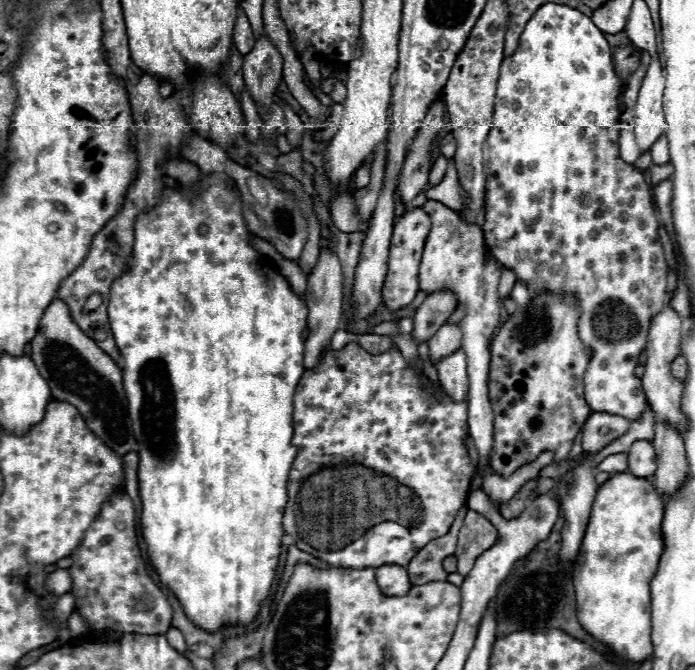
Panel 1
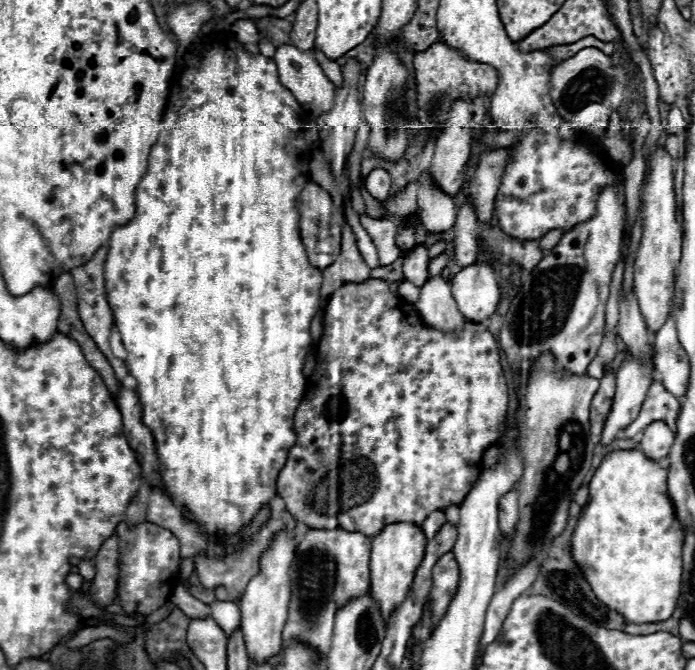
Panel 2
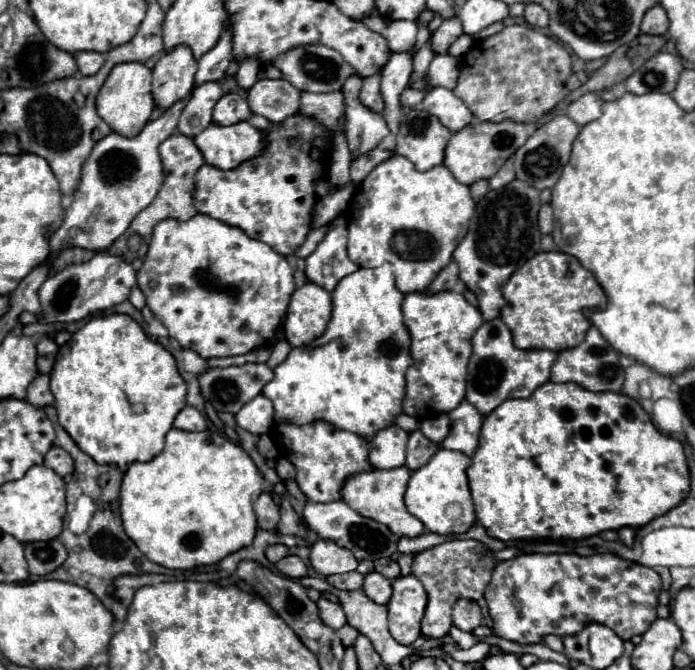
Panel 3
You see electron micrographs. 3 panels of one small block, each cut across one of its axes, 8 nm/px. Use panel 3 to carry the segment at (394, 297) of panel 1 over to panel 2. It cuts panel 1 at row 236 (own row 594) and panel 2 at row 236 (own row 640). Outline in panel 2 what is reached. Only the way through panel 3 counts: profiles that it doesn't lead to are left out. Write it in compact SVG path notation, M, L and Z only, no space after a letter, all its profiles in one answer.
M400 228L398 230L398 246L402 248L402 250L410 250L410 248L414 248L418 242L414 240L414 234L412 234L412 230L410 228Z

